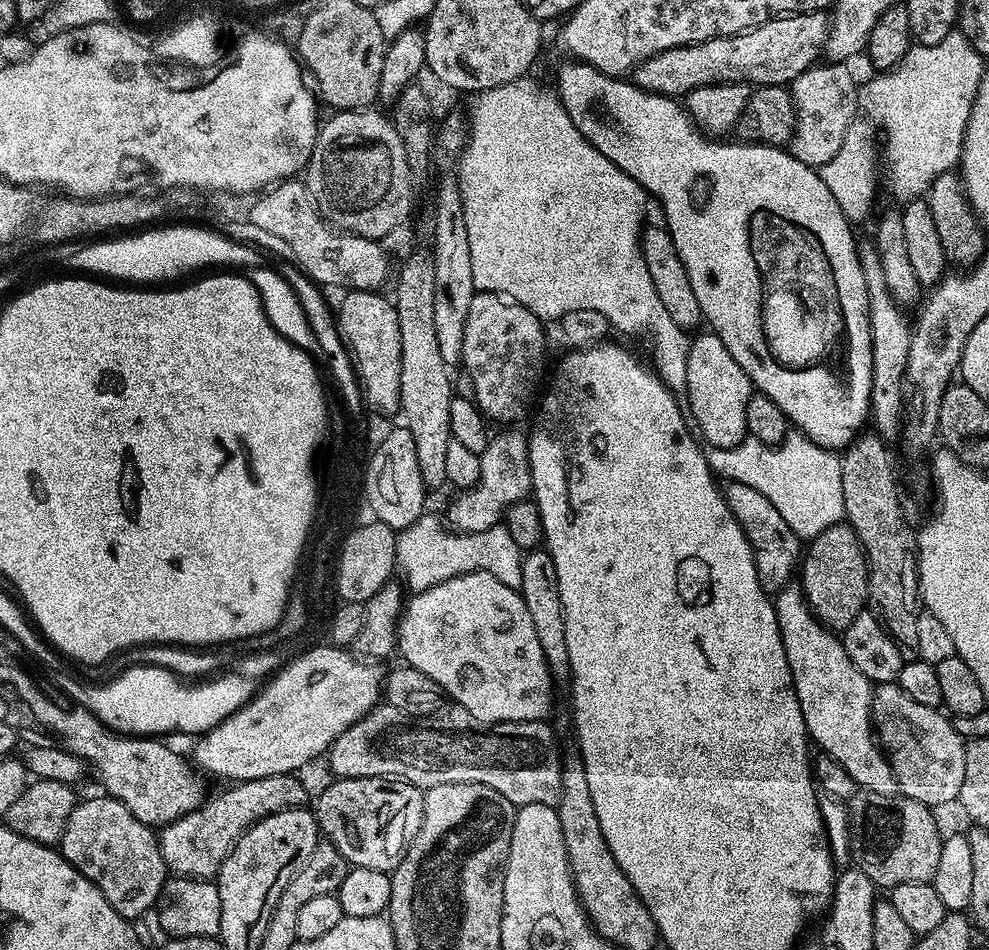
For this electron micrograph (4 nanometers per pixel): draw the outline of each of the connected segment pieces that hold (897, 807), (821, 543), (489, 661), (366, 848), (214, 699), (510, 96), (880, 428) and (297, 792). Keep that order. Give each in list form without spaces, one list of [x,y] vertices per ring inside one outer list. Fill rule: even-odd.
[[[857,791],[850,801],[851,859],[864,869],[864,873],[876,883],[877,889],[880,890],[891,890],[894,886],[902,886],[906,882],[931,882],[938,870],[938,858],[942,855],[942,846],[944,845],[942,831],[940,832],[940,828],[936,825],[936,820],[932,816],[935,816],[933,809],[909,796],[903,794],[880,796],[876,792]]]
[[[841,522],[830,526],[830,530],[822,530],[822,534],[811,537],[806,555],[802,560],[802,576],[804,572],[804,584],[802,591],[808,600],[808,607],[812,609],[812,615],[816,616],[825,628],[832,629],[840,634],[854,622],[859,612],[865,611],[868,602],[868,557],[864,555],[864,547],[860,545],[860,539],[856,537],[856,531],[847,522]]]
[[[464,572],[461,576],[450,578],[446,582],[438,582],[438,586],[430,586],[430,590],[422,590],[407,597],[404,610],[400,614],[400,622],[396,626],[396,647],[399,655],[404,655],[403,663],[414,670],[422,670],[426,678],[434,678],[444,691],[449,701],[459,707],[470,710],[474,718],[487,724],[505,724],[506,722],[522,722],[523,720],[547,721],[552,712],[552,683],[554,677],[548,668],[546,654],[542,654],[542,645],[538,642],[538,634],[534,630],[534,622],[530,619],[530,610],[526,610],[526,602],[517,589],[506,586],[494,578],[489,572]]]
[[[355,776],[349,780],[336,778],[331,782],[329,788],[321,790],[314,805],[316,823],[320,825],[323,839],[331,842],[349,865],[389,874],[395,872],[410,842],[414,842],[414,834],[418,834],[418,826],[422,826],[424,792],[410,782],[390,776]]]
[[[163,672],[122,674],[114,680],[112,687],[87,694],[83,688],[69,683],[62,690],[73,699],[73,703],[90,709],[111,730],[139,736],[162,736],[164,732],[174,731],[193,736],[203,735],[247,704],[257,691],[246,680],[223,680],[221,676],[184,687]]]
[[[521,78],[509,84],[487,88],[473,99],[476,101],[472,104],[468,143],[458,156],[458,179],[461,200],[464,203],[467,237],[470,238],[471,273],[476,292],[498,292],[508,297],[511,303],[526,306],[526,310],[530,310],[541,322],[559,321],[560,316],[570,314],[570,310],[598,310],[598,314],[602,314],[615,331],[617,328],[628,336],[652,336],[652,356],[656,359],[655,367],[660,379],[669,388],[684,394],[687,390],[687,355],[690,354],[693,337],[685,328],[678,326],[678,322],[674,322],[670,314],[666,314],[666,306],[662,306],[657,292],[654,291],[654,282],[650,282],[650,270],[646,270],[646,262],[640,249],[640,233],[646,224],[644,207],[650,203],[650,197],[641,184],[634,182],[630,174],[618,170],[618,166],[614,166],[614,162],[610,162],[606,154],[598,151],[581,134],[578,126],[570,122],[570,114],[566,114],[559,99],[549,89],[548,92],[542,85],[535,84],[532,78]]]
[[[861,243],[860,265],[866,278],[866,294],[868,295],[868,321],[870,322],[870,346],[872,347],[872,411],[871,423],[875,431],[885,441],[901,435],[904,427],[904,375],[906,362],[910,362],[910,342],[912,329],[910,320],[904,317],[905,309],[896,303],[886,286],[886,274],[882,270],[882,262],[878,256],[875,243]]]
[[[274,774],[257,780],[241,780],[225,787],[228,789],[218,793],[213,800],[212,797],[205,799],[200,807],[172,824],[163,825],[158,839],[165,868],[176,876],[190,876],[194,880],[215,877],[224,859],[240,841],[241,834],[253,824],[275,812],[302,808],[309,803],[308,792],[300,778],[296,774]]]

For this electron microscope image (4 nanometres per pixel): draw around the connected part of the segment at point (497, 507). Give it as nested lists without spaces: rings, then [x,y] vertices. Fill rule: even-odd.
[[[500,430],[491,437],[486,450],[479,453],[480,477],[472,488],[463,489],[452,500],[446,520],[455,531],[481,532],[497,527],[504,519],[504,512],[519,500],[529,499],[532,491],[528,437],[522,431]],[[452,523],[452,524],[451,524]]]

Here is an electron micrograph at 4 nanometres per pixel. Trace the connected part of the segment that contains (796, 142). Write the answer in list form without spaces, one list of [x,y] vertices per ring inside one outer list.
[[[820,62],[806,69],[790,85],[796,107],[796,135],[790,141],[790,151],[798,162],[819,170],[838,150],[858,116],[858,80],[852,77],[844,62]]]

